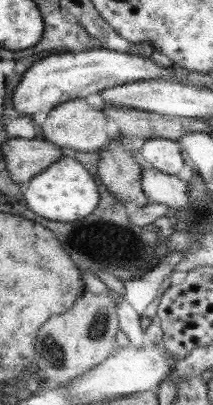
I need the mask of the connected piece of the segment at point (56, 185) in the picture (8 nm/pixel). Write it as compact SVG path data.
M65 154L43 173L37 174L24 189L25 202L35 214L53 222L75 222L89 216L99 204L99 190L91 174L73 158Z

